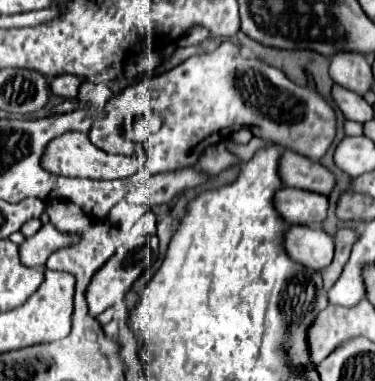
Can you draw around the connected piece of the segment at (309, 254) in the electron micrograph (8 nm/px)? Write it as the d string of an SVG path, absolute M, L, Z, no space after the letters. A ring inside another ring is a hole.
M288 226L284 250L294 262L312 270L322 270L332 262L334 238L318 226Z

